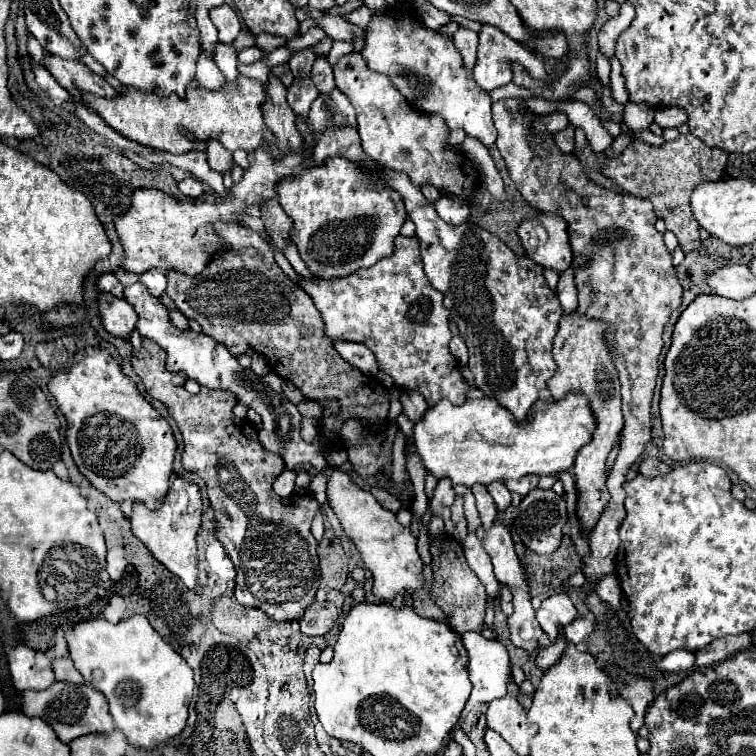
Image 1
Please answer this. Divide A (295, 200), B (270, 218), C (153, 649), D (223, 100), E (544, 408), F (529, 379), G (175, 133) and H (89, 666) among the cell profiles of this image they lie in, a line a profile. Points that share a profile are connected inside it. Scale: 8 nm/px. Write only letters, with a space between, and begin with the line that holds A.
A
B
C H
D G
E
F

